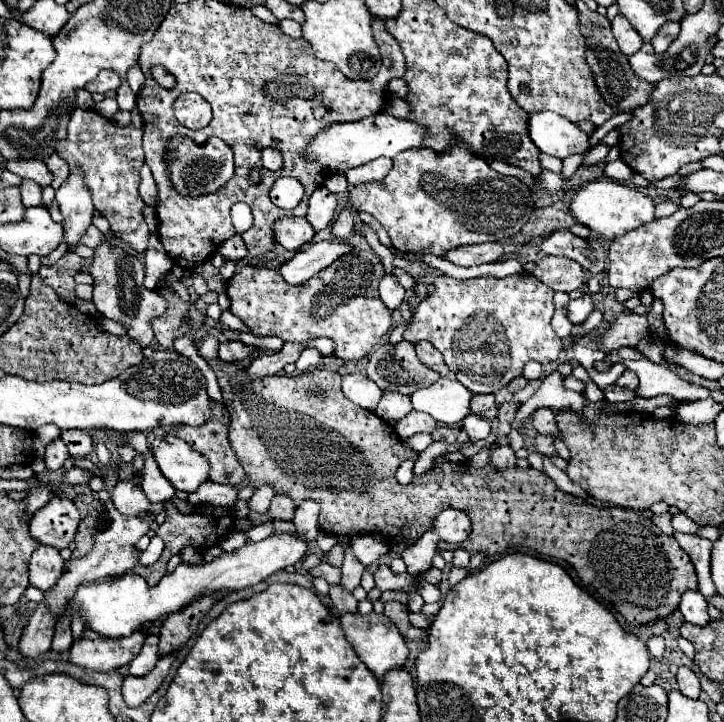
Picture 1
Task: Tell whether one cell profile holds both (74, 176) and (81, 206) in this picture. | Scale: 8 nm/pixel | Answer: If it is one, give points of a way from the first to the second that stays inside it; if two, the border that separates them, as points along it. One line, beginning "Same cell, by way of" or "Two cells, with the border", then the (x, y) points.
Same cell, by way of (74, 191)

